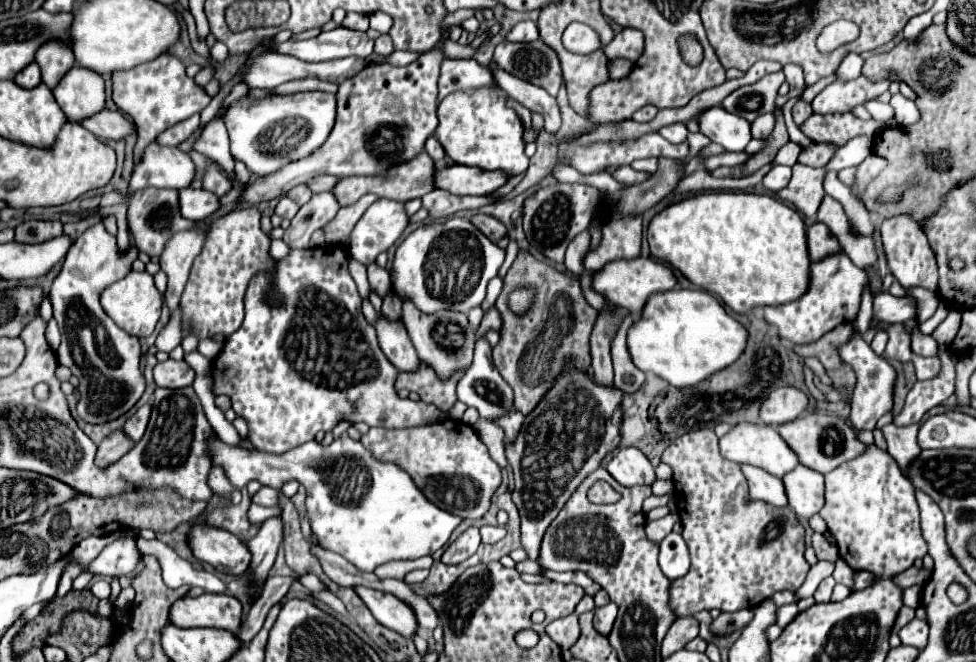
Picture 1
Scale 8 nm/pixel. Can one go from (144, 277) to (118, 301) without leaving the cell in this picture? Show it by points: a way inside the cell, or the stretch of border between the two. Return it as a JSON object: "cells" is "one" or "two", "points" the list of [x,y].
{"cells":"one","points":[[131,283]]}

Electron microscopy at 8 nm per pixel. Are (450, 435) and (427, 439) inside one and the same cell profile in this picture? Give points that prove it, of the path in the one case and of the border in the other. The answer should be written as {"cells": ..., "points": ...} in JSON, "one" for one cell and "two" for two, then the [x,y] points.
{"cells":"one","points":[[431,451]]}

